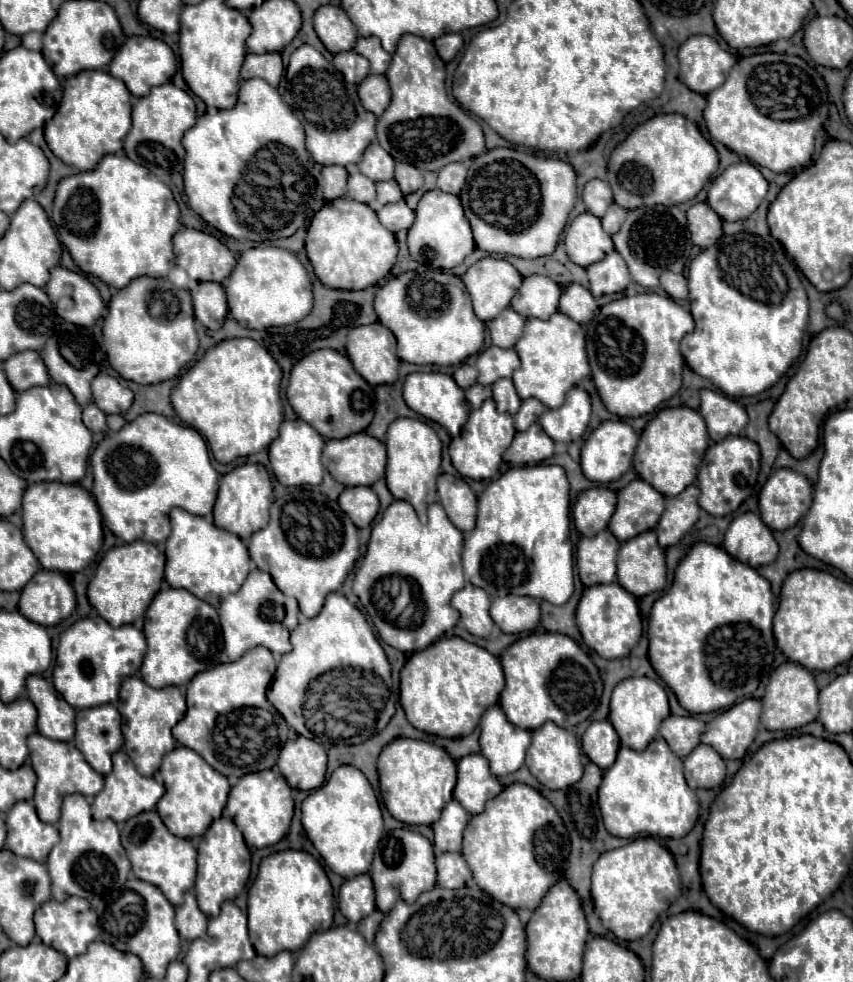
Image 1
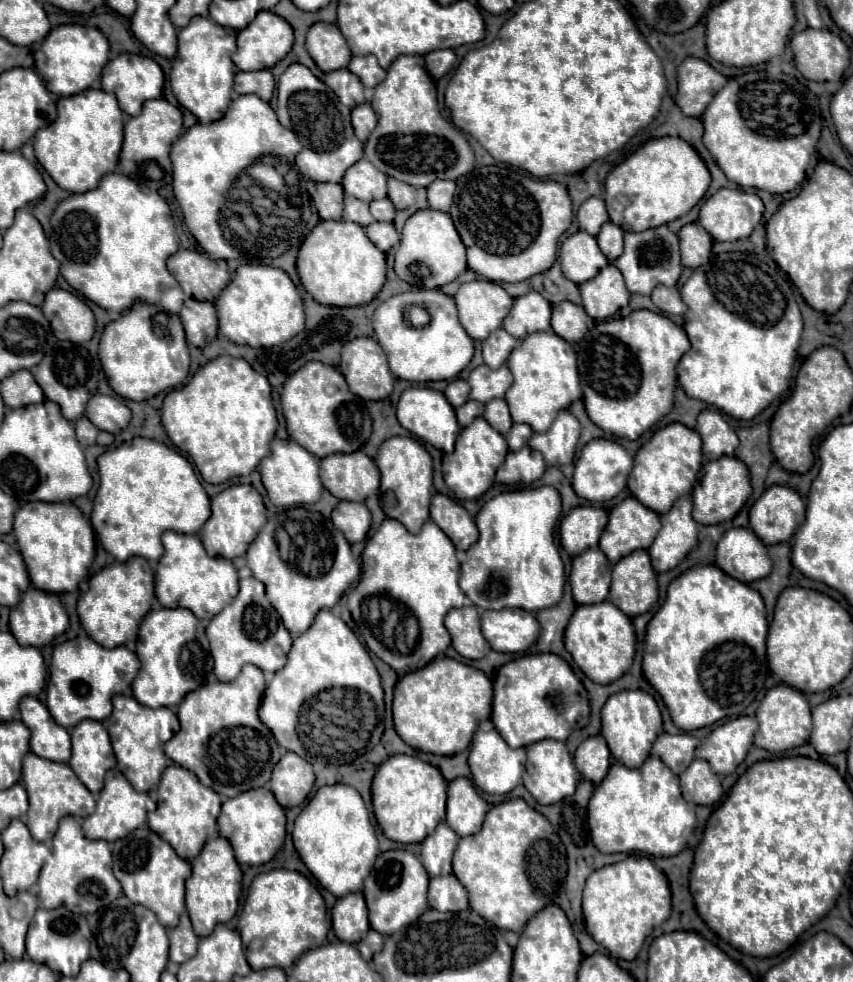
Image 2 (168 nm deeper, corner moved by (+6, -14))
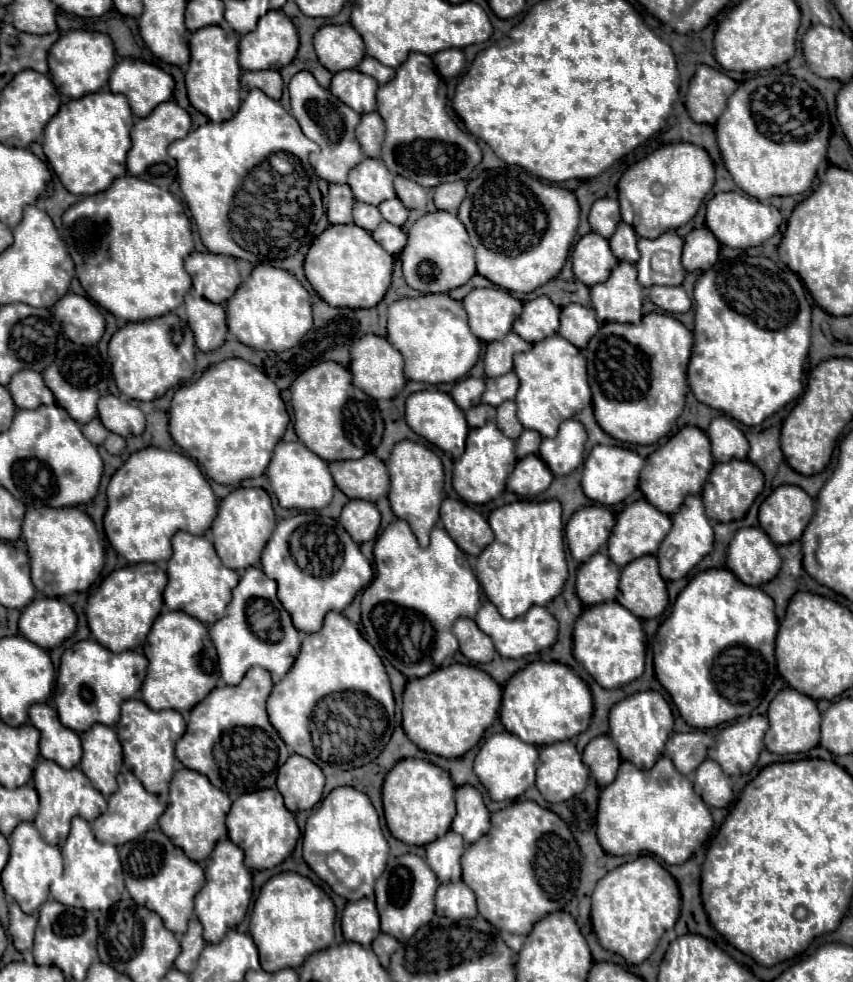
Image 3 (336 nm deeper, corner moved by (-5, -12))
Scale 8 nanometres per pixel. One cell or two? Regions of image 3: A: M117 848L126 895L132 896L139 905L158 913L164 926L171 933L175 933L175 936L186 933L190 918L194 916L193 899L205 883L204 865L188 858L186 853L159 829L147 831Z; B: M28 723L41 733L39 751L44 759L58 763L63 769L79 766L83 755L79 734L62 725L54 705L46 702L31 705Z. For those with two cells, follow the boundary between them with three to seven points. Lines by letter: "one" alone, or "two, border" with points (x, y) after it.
A: one
B: one

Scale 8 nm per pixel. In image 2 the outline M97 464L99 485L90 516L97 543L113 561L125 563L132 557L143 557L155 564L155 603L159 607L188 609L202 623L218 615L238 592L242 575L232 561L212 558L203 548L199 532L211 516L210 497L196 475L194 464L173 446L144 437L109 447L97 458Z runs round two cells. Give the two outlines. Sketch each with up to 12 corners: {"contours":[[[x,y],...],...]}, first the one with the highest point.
{"contours":[[[169,444],[97,458],[90,525],[113,561],[199,534],[210,497]],[[164,531],[155,603],[207,623],[238,592],[240,570],[199,534]]]}

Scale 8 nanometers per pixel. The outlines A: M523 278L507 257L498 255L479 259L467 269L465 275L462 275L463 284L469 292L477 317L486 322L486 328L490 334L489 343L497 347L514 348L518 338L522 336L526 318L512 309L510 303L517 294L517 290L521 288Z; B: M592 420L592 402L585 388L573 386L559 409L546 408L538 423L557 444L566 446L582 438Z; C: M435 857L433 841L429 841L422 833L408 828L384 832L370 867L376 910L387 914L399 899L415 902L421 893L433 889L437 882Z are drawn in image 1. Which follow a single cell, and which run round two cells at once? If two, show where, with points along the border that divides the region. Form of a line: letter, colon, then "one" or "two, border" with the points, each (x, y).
A: two, border (509, 306), (506, 306), (491, 320), (486, 322)
B: one
C: one

